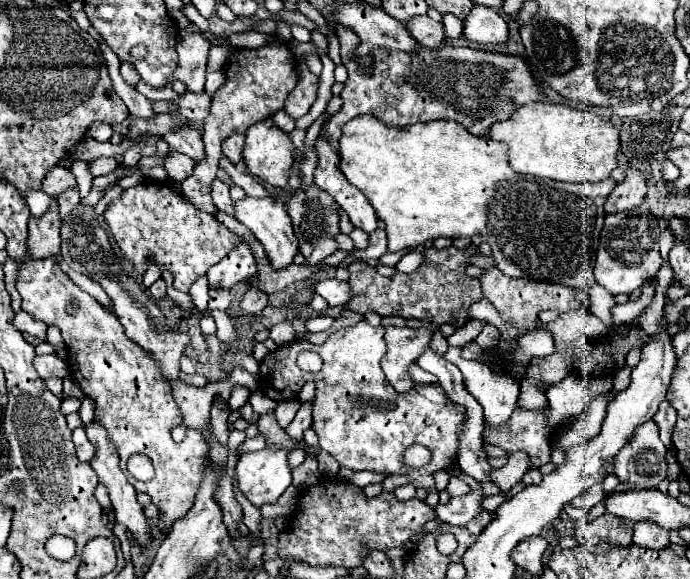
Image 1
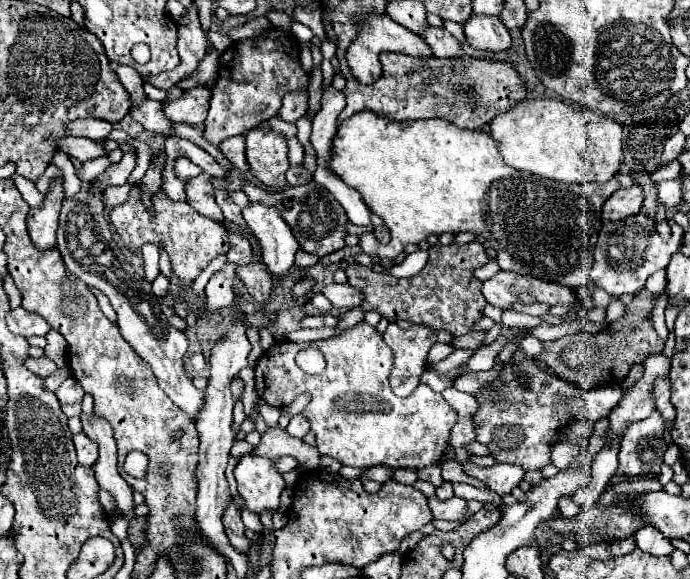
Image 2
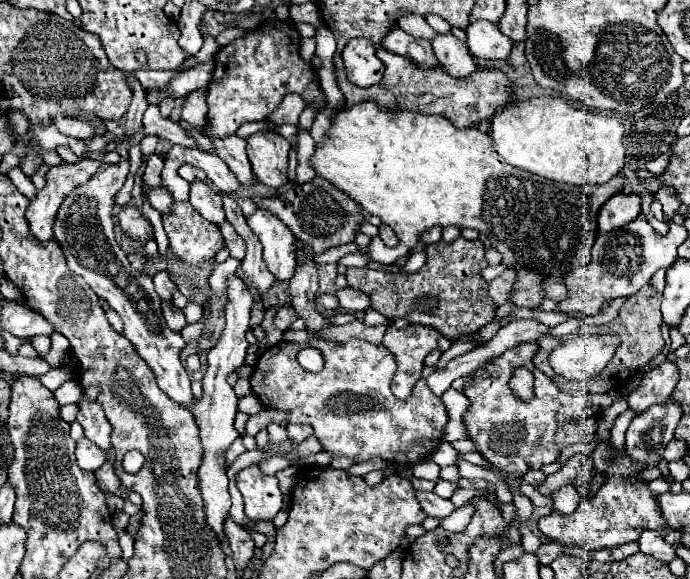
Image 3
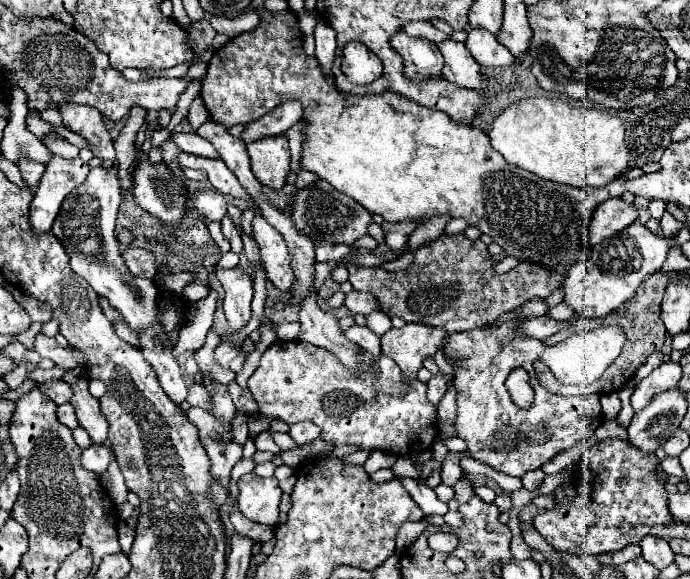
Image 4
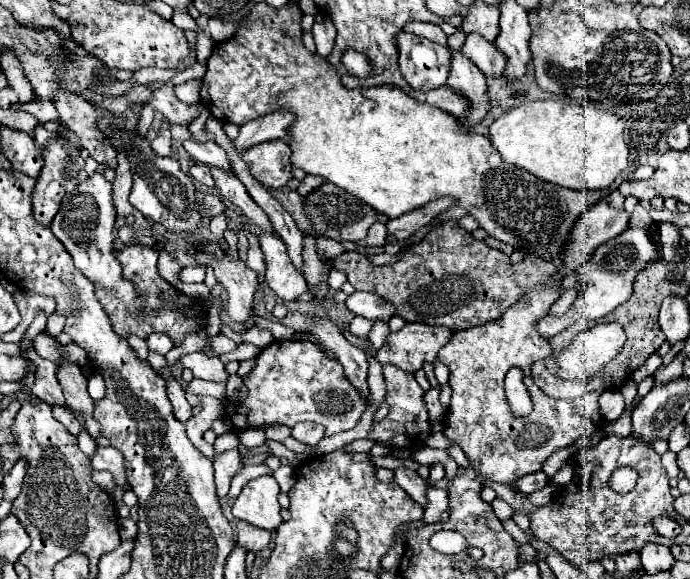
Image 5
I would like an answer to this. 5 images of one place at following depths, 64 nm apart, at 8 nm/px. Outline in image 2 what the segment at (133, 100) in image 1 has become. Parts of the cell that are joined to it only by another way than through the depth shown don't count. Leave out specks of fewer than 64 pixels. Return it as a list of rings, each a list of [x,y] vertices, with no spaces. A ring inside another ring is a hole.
[[[148,100],[148,104],[142,104],[142,108],[134,108],[130,114],[136,122],[140,122],[144,126],[144,130],[148,130],[152,134],[158,134],[164,138],[174,136],[172,120],[166,118],[166,114],[162,112],[162,102]]]

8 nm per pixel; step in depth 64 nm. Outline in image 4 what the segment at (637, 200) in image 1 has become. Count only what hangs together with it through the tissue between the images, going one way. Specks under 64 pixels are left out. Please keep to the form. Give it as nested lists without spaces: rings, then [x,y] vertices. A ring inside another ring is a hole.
[[[622,198],[604,200],[590,218],[584,248],[592,250],[604,238],[610,238],[620,230],[628,228],[636,218],[638,218],[638,208],[634,204],[626,204]]]

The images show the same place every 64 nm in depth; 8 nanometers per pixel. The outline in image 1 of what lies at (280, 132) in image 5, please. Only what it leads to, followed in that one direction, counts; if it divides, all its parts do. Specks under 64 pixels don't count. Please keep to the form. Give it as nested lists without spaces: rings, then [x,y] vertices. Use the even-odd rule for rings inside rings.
[[[300,72],[300,84],[286,98],[284,112],[292,120],[304,116],[310,110],[310,106],[314,104],[314,100],[316,100],[316,90],[318,90],[318,78],[314,78],[312,72],[308,72],[308,74]]]

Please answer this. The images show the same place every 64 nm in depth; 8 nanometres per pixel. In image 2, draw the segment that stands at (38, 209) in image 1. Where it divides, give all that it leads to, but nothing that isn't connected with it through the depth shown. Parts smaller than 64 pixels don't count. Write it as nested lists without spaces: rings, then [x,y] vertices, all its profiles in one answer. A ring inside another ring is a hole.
[[[12,174],[12,180],[14,180],[14,184],[20,188],[22,198],[24,198],[30,206],[42,204],[42,194],[36,190],[36,186],[34,186],[32,180],[28,182],[28,180],[24,180],[24,176],[18,176],[18,174]]]

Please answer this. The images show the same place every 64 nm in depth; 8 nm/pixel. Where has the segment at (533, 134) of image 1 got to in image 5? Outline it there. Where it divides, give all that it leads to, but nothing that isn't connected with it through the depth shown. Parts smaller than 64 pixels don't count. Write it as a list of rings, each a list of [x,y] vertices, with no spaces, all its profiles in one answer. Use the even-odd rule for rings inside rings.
[[[556,100],[530,102],[512,108],[490,124],[490,142],[502,160],[530,174],[580,192],[606,190],[628,168],[624,122],[614,112],[564,104]]]

